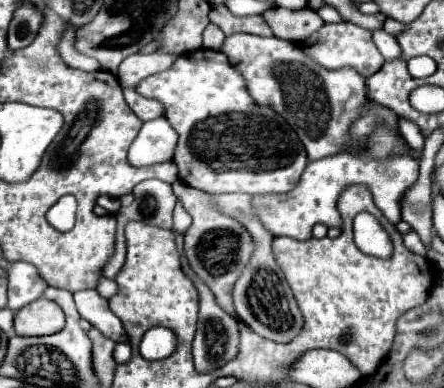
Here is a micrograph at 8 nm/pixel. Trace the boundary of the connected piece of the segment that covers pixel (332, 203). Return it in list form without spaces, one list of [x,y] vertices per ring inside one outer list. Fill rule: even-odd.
[[[367,101],[361,107],[361,117],[351,123],[349,139],[347,139],[345,147],[341,149],[341,153],[319,159],[319,161],[311,161],[307,165],[305,173],[301,175],[301,181],[297,183],[297,187],[289,193],[253,195],[255,217],[273,235],[309,239],[315,223],[323,223],[325,227],[341,227],[341,217],[337,211],[337,197],[341,195],[341,191],[347,185],[365,183],[373,193],[375,205],[381,209],[381,213],[387,217],[387,221],[393,225],[399,223],[401,221],[399,199],[401,199],[403,191],[417,181],[419,163],[411,155],[391,155],[387,159],[375,159],[375,157],[365,155],[369,135],[379,127],[399,131],[399,117],[391,109],[387,109],[375,101]]]

